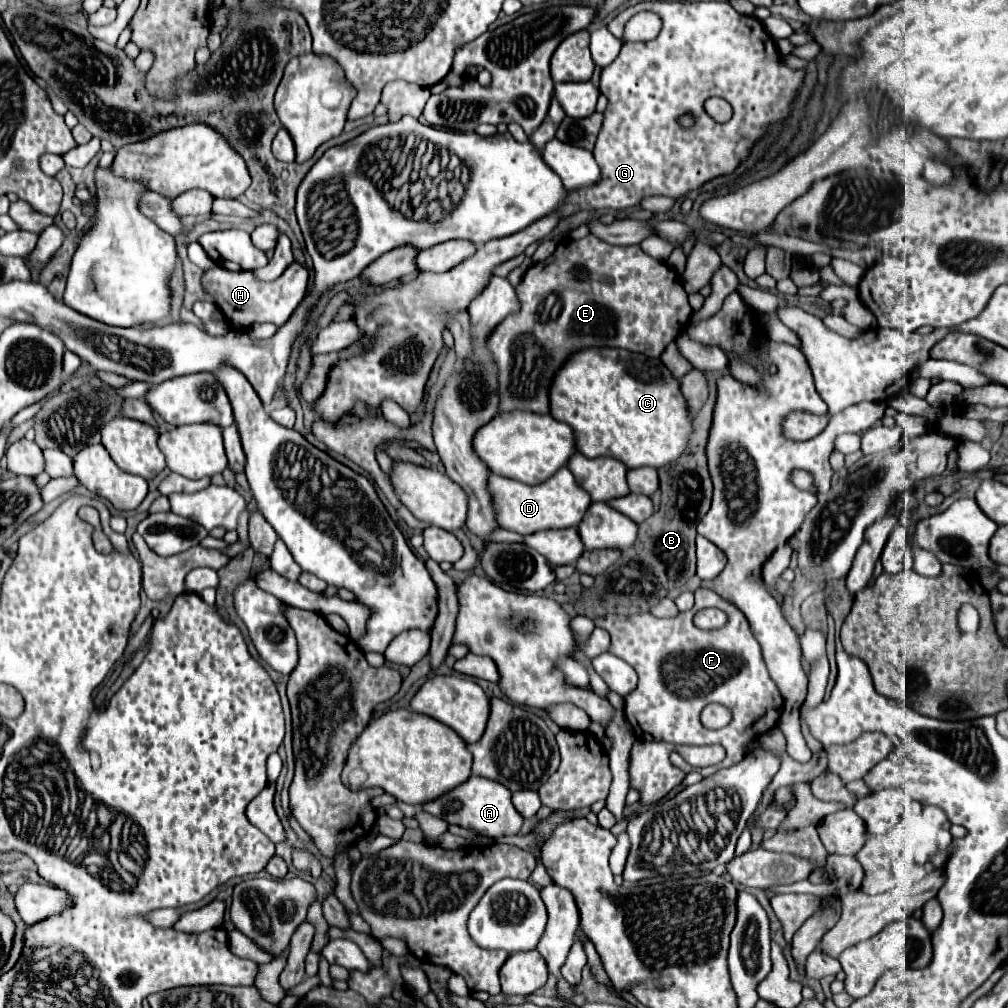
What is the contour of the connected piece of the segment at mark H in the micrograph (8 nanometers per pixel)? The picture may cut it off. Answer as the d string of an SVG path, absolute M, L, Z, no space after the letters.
M292 262L278 280L260 282L250 272L230 272L224 268L214 268L210 272L204 272L202 284L216 298L216 306L224 312L226 320L232 326L238 326L240 330L246 330L256 322L272 322L276 326L282 326L306 296L308 270L302 264Z

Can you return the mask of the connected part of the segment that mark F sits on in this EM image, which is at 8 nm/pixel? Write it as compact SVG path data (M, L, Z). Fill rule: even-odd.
M698 588L695 591L694 608L680 612L676 618L656 618L652 614L606 614L594 618L594 626L606 628L610 632L612 648L608 648L608 652L634 666L638 674L636 690L632 690L632 696L624 696L624 714L628 720L636 720L642 732L648 732L654 740L694 746L718 744L726 750L726 758L720 764L708 768L694 768L678 754L670 756L670 762L686 774L700 772L702 776L710 776L718 768L740 762L746 754L746 744L776 726L784 708L784 700L768 676L760 646L750 632L748 620L736 606L732 606L722 596L716 596L708 588L702 590L702 596ZM702 608L724 610L728 616L724 628L700 630L692 618ZM712 702L728 706L732 712L730 724L720 730L708 730L700 722L702 708Z

